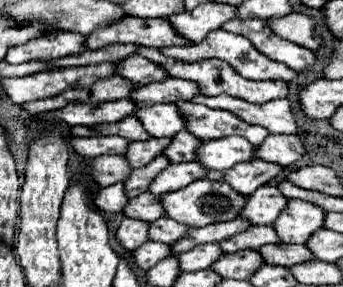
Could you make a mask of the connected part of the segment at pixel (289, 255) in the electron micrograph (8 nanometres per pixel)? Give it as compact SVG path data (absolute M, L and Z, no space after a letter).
M273 243L273 245L263 245L257 249L267 265L281 265L281 267L291 267L303 261L313 259L311 251L305 249L305 245L285 245L285 243Z

